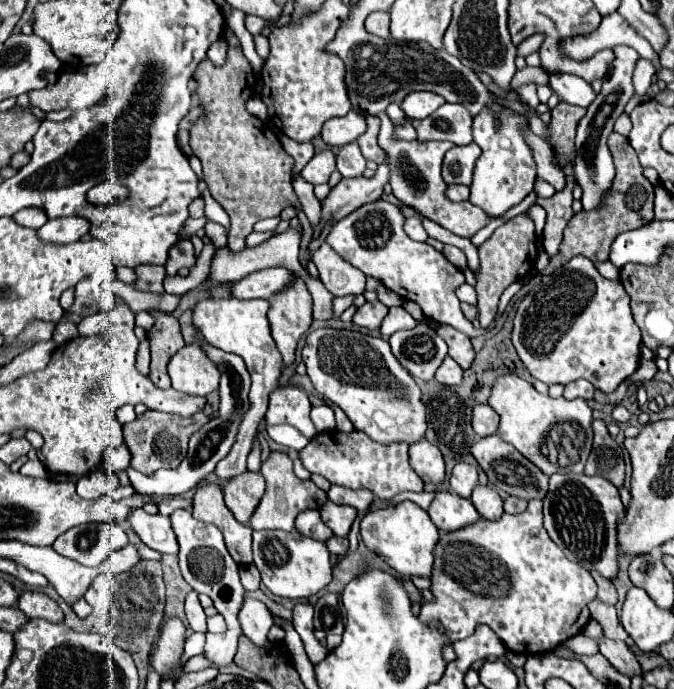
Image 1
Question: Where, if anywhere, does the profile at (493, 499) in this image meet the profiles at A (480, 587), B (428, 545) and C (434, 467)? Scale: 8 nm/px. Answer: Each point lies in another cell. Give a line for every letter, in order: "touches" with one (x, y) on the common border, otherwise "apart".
A: touches (492, 520)
B: apart
C: apart

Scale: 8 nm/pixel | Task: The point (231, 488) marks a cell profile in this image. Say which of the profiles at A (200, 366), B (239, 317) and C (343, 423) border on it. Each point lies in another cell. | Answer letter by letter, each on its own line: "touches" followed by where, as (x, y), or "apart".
A: apart
B: touches (236, 475)
C: apart

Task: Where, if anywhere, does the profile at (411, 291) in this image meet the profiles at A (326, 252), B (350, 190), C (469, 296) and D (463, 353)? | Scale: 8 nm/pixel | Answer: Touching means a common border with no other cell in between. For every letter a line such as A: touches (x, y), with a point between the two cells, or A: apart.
A: touches (344, 258)
B: touches (356, 208)
C: touches (456, 289)
D: touches (455, 328)

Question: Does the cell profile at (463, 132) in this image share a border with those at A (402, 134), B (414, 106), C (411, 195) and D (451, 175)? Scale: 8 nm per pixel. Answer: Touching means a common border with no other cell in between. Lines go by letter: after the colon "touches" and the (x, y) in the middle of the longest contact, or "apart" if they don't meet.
A: touches (414, 129)
B: touches (429, 114)
C: touches (437, 139)
D: touches (464, 144)

